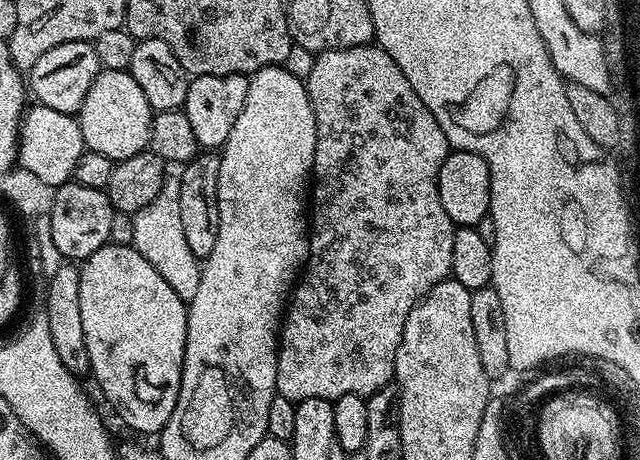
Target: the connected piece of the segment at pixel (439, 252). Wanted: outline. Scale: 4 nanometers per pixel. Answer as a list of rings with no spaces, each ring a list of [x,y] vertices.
[[[377,44],[344,48],[343,50],[323,50],[310,66],[310,71],[304,74],[308,100],[312,104],[312,112],[316,116],[316,152],[314,153],[314,169],[312,171],[312,213],[308,218],[308,233],[310,236],[310,255],[297,279],[296,285],[288,299],[284,311],[284,321],[280,327],[278,343],[278,367],[276,368],[275,391],[289,402],[300,403],[304,400],[317,398],[336,399],[349,394],[369,396],[380,388],[394,382],[394,365],[396,352],[400,348],[400,340],[404,336],[404,324],[412,312],[412,308],[436,284],[451,277],[452,240],[455,224],[444,212],[444,204],[440,204],[438,177],[440,164],[444,164],[452,147],[444,136],[444,128],[436,124],[436,116],[428,112],[424,100],[416,96],[416,88],[408,84],[408,76],[400,72],[396,60],[388,56]]]

